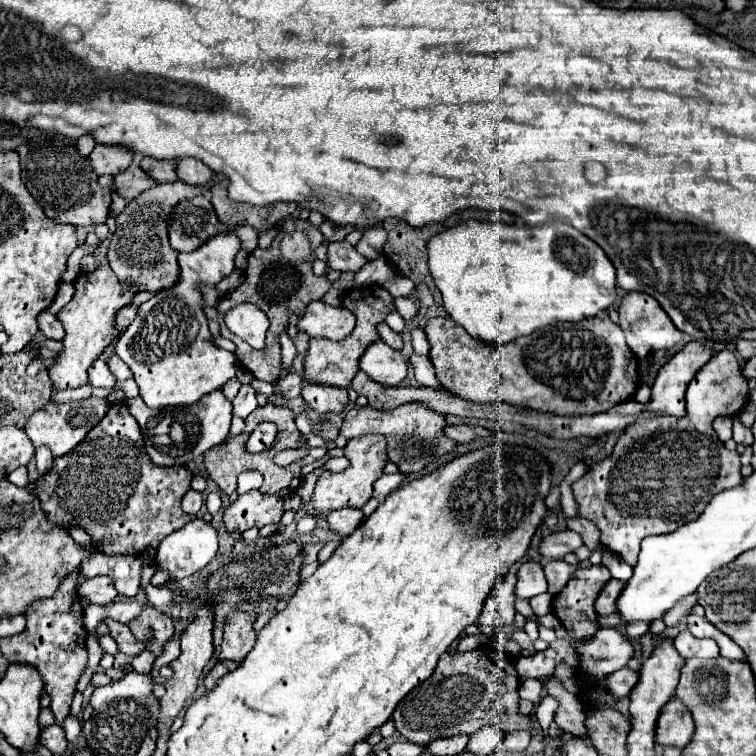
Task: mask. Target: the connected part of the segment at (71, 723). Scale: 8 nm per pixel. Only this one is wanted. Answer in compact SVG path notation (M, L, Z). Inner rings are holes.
M69 715L67 721L65 721L65 735L67 735L67 741L69 741L69 743L77 743L77 741L79 741L79 733L81 733L79 721L77 721L73 715Z

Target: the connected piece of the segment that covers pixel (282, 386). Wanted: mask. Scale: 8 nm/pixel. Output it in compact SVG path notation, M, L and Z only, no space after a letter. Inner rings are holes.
M289 373L283 381L275 383L275 389L279 389L287 399L295 399L301 395L301 375Z

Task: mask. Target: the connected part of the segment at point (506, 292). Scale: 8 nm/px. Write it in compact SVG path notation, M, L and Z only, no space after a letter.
M469 223L445 229L427 243L429 271L443 295L443 309L449 317L461 325L471 337L505 345L521 335L529 335L539 327L555 323L577 323L587 317L609 309L617 299L615 267L607 259L605 251L591 239L577 233L569 225L545 223L541 227L497 223Z

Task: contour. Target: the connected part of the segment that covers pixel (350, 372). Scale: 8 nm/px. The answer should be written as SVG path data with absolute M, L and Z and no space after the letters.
M369 285L361 289L351 289L343 295L343 307L357 315L357 325L349 337L343 341L331 341L331 339L311 339L307 357L305 357L305 375L311 379L311 383L325 383L325 385L337 385L337 387L349 387L357 369L359 359L365 353L365 349L379 339L377 325L385 321L385 317L395 309L393 297L389 291L385 291L379 285Z

